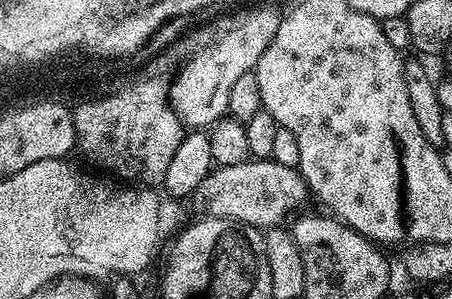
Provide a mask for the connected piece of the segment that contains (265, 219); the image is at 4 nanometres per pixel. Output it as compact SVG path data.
M251 159L211 169L192 197L202 201L201 212L205 216L239 221L242 225L265 231L281 226L286 216L297 214L308 198L308 190L297 169L284 167L284 163L276 163L272 159Z

